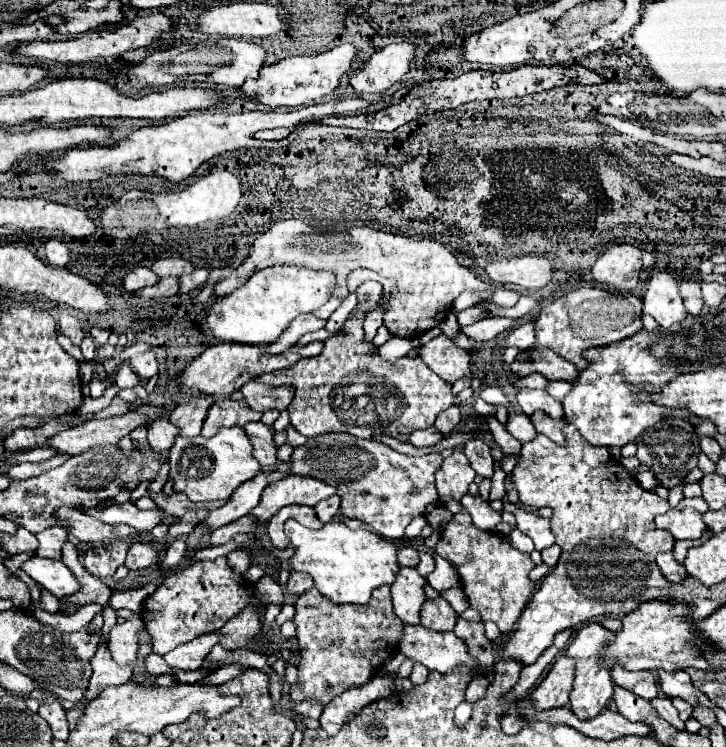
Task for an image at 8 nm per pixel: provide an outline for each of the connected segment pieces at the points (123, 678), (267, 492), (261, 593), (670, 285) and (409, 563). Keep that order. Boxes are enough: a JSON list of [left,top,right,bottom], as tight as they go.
[[84,641,132,701],[250,475,334,523],[252,577,284,605],[644,271,686,329],[398,547,420,567]]

